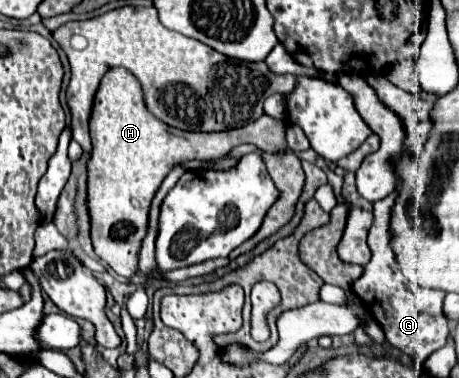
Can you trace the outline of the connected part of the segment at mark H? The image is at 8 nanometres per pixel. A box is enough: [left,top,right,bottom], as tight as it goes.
[89,68,285,278]

